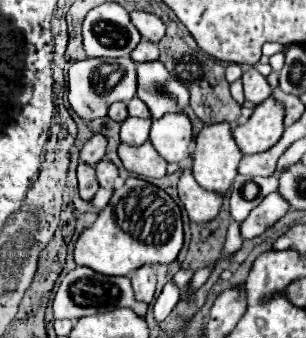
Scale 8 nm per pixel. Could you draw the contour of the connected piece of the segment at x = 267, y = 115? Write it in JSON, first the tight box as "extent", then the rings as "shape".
{"extent":[232,98,284,156],"shape":[[[268,98],[262,104],[258,104],[248,122],[232,130],[240,152],[248,156],[272,148],[284,132],[282,120],[284,120],[284,110],[276,100]]]}

